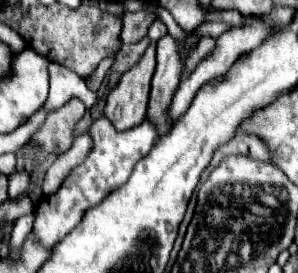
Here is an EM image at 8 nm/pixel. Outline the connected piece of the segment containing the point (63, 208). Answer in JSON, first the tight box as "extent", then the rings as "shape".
{"extent":[32,118,158,248],"shape":[[[98,118],[90,126],[90,136],[94,140],[94,148],[88,154],[88,158],[84,160],[84,164],[80,164],[64,180],[64,184],[60,186],[60,190],[56,194],[42,198],[38,204],[38,214],[36,214],[32,232],[38,236],[38,240],[46,248],[56,246],[70,230],[74,230],[80,224],[80,220],[88,208],[102,202],[114,188],[122,186],[130,178],[136,162],[142,156],[146,156],[150,152],[150,148],[154,146],[154,142],[158,138],[158,130],[150,118],[146,118],[140,126],[124,130],[124,132],[118,132],[108,118]]]}

